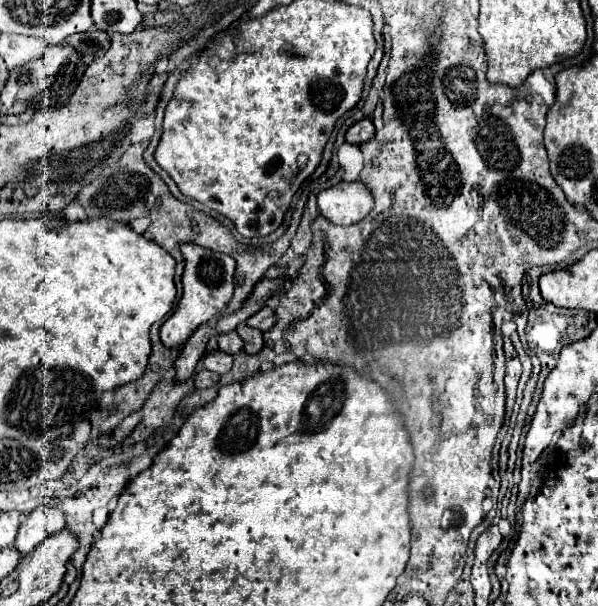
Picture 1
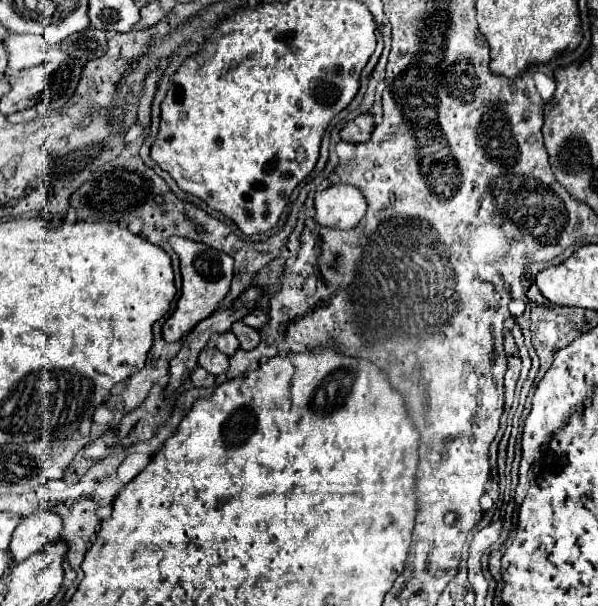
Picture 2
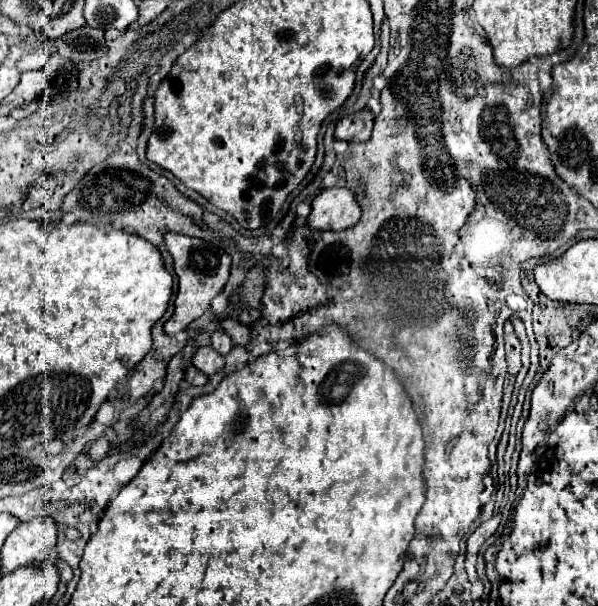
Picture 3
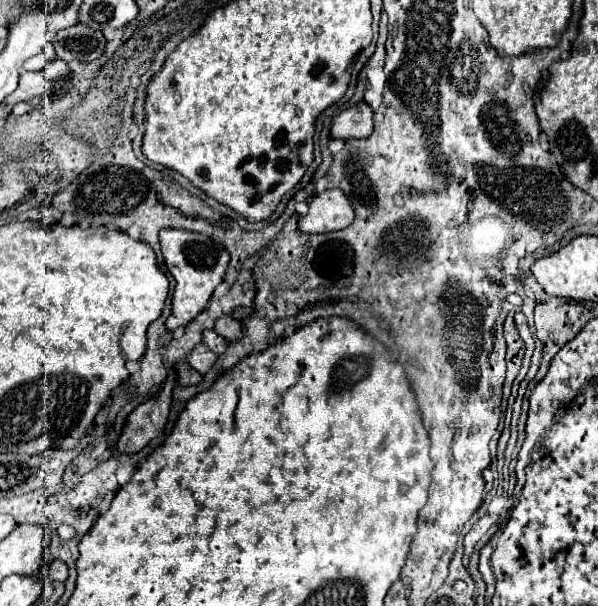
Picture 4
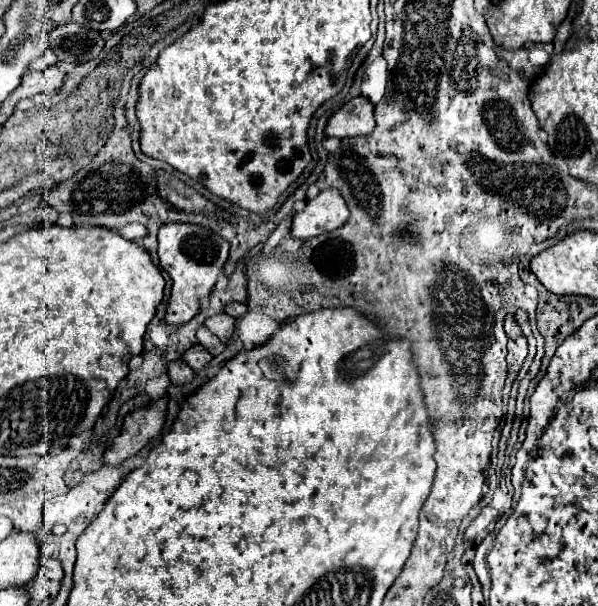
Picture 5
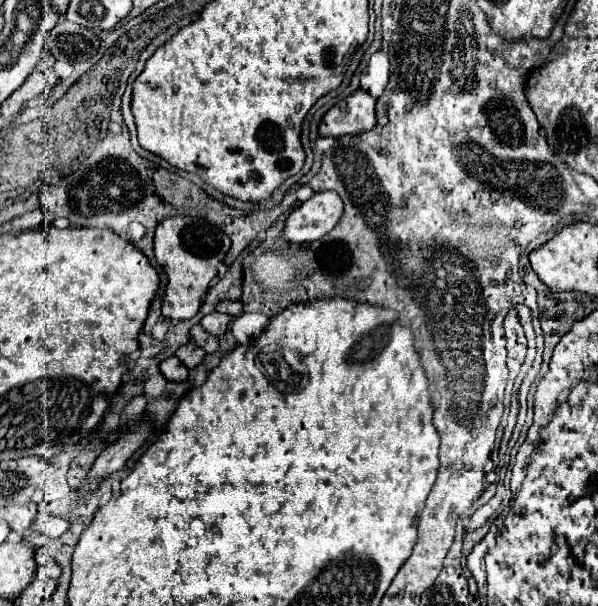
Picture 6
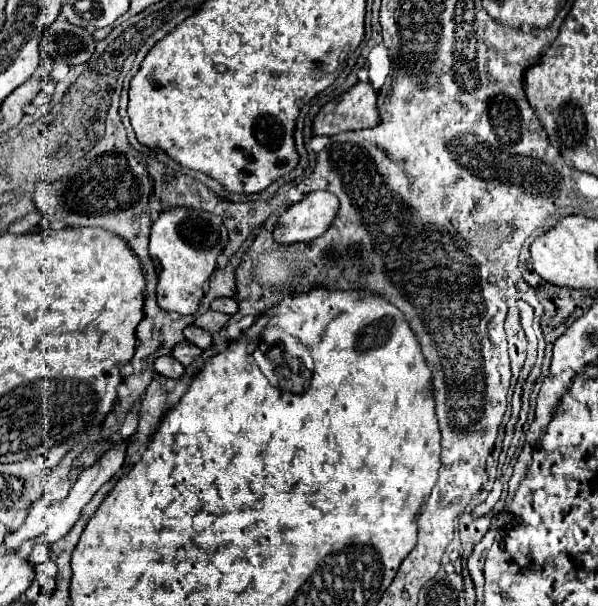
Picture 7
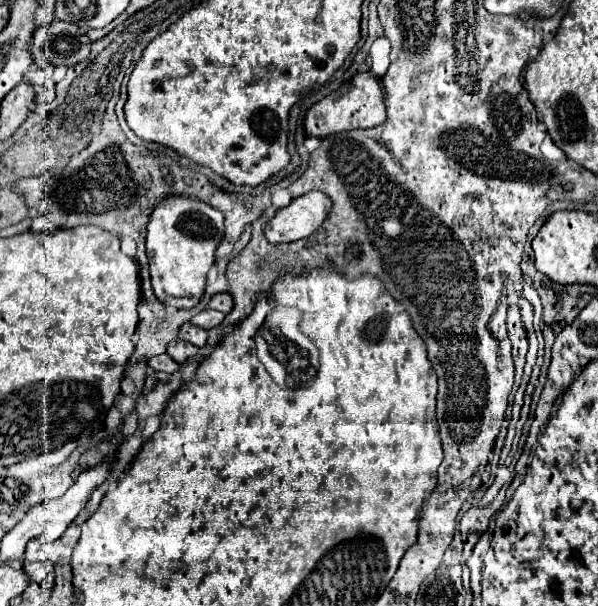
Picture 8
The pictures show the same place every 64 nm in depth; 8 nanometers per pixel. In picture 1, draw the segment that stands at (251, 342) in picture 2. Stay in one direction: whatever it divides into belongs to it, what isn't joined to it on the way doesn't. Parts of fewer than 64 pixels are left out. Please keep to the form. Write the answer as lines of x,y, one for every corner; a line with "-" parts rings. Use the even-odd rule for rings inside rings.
240,324
240,326
236,328
236,332
238,332
238,336
244,340
244,352
246,352
246,354
256,354
256,352
264,346
264,338
262,338
262,332
260,332
260,330

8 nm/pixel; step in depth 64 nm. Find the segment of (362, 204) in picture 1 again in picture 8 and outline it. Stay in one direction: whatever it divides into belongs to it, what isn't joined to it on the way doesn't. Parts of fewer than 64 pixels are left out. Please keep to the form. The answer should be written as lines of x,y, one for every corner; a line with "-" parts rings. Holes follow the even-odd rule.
308,192
304,196
292,198
292,202
280,208
264,226
266,240
270,244
282,244
314,234
324,222
330,204
332,200
328,200
328,196
322,192

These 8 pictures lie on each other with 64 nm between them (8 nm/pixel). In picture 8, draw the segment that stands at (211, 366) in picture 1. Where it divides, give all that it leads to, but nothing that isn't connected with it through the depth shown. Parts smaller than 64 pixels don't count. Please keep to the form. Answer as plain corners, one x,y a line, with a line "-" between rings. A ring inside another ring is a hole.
174,340
174,342
170,342
170,344
168,344
166,354
170,354
178,364
184,364
190,356
198,354
198,348
196,348
194,344
184,342
184,340

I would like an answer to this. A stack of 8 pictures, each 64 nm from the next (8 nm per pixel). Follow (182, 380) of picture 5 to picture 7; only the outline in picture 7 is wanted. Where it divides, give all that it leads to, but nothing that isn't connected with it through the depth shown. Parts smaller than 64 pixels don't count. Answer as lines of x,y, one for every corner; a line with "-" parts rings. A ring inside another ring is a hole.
160,356
160,358
156,358
154,360
154,368
156,368
158,374
162,374
166,378
174,378
174,380
178,380
182,376
182,372
184,372
184,366
180,362
172,360
172,356

